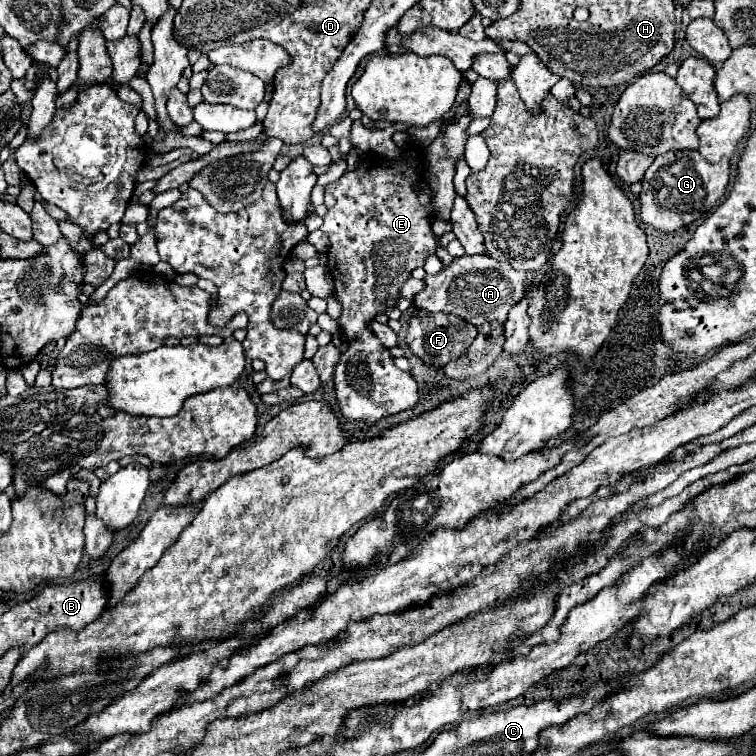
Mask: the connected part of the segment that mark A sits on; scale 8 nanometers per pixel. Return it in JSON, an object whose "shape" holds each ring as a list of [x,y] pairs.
{"shape":[[[463,255],[441,269],[437,275],[425,277],[427,287],[413,299],[415,307],[429,313],[459,315],[467,323],[481,327],[483,323],[505,323],[507,313],[527,293],[527,273],[513,269],[509,263],[499,263],[487,255]]]}

